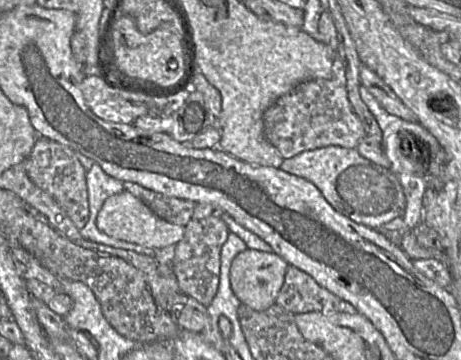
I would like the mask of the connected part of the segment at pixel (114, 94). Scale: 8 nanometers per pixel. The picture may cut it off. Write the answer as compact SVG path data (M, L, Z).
M85 76L81 91L87 106L95 116L107 122L122 124L133 124L137 118L143 116L168 117L177 111L189 96L188 89L173 96L133 90L115 84L104 76Z

